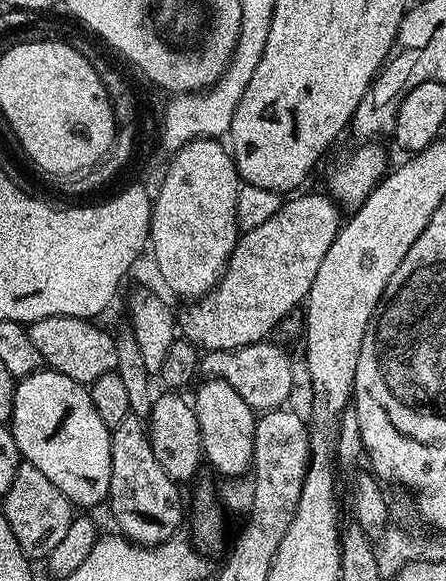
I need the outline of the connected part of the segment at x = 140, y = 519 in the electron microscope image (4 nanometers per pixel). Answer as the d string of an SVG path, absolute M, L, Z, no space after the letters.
M128 413L117 427L111 430L111 482L109 483L109 506L115 516L118 532L136 545L154 547L162 545L164 541L176 536L180 532L179 524L184 524L185 509L183 513L183 497L179 494L180 486L165 471L161 471L161 463L157 463L157 455L153 455L151 437L147 433L144 418Z

